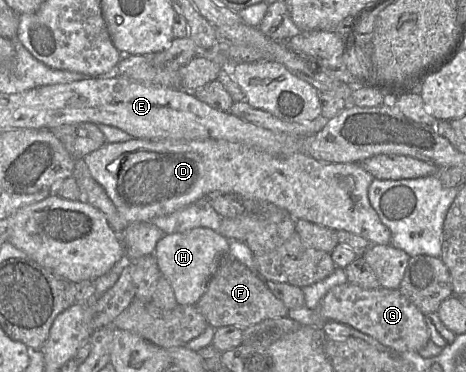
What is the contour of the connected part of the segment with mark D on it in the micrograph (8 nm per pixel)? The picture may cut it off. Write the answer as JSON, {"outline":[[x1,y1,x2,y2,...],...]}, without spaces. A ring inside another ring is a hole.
{"outline":[[132,138,121,143,105,143,83,158,92,177,105,189,119,216,128,225,151,223,157,217,172,214,210,194,227,193,241,198,268,201,287,211,294,219,347,231,367,239,372,245,391,245,391,232,370,204,368,188,375,179,359,163,331,163,302,152,280,158,241,143,219,139,146,140]]}

